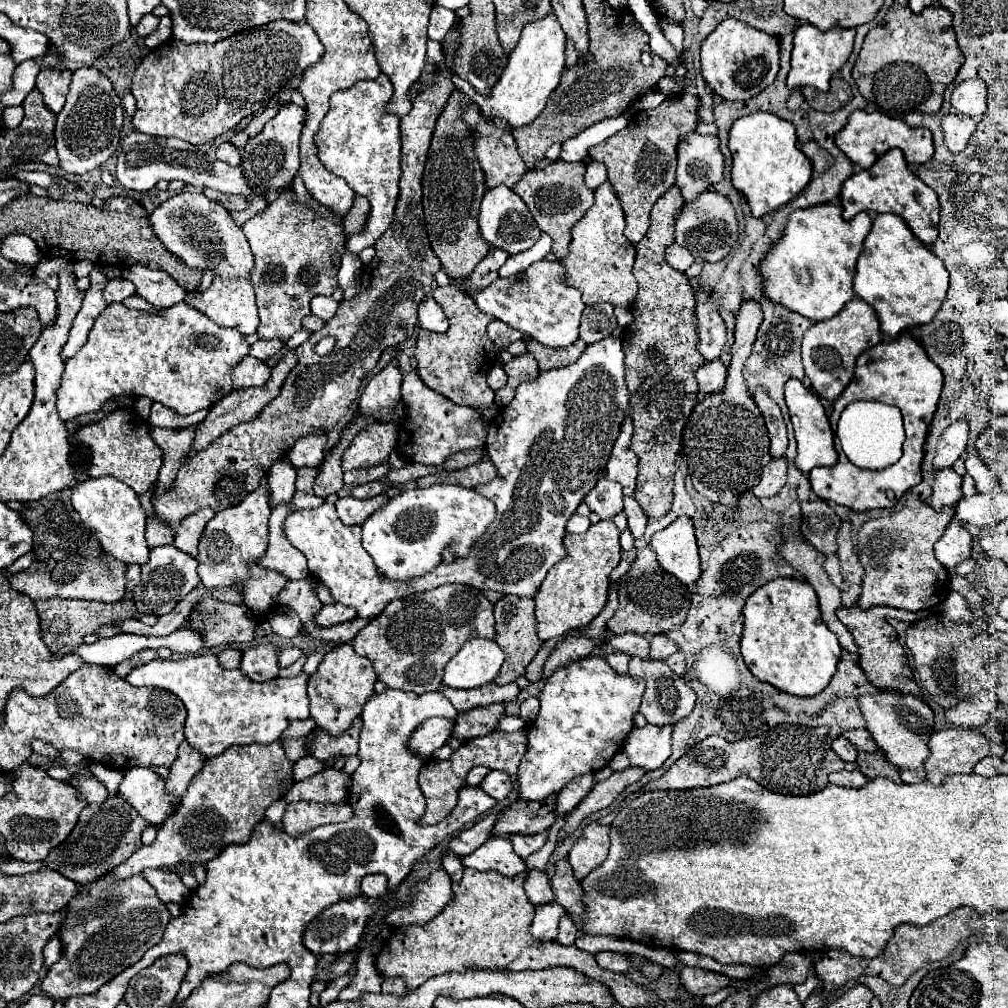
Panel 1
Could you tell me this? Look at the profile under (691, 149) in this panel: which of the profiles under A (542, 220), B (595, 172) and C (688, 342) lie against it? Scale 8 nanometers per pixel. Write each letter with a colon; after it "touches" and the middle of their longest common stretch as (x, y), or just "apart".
A: apart
B: apart
C: touches (680, 192)

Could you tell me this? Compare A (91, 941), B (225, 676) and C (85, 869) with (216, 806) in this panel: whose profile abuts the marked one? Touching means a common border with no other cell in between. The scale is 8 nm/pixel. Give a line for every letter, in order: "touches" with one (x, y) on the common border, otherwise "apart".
A: touches (125, 878)
B: touches (242, 744)
C: touches (127, 858)

